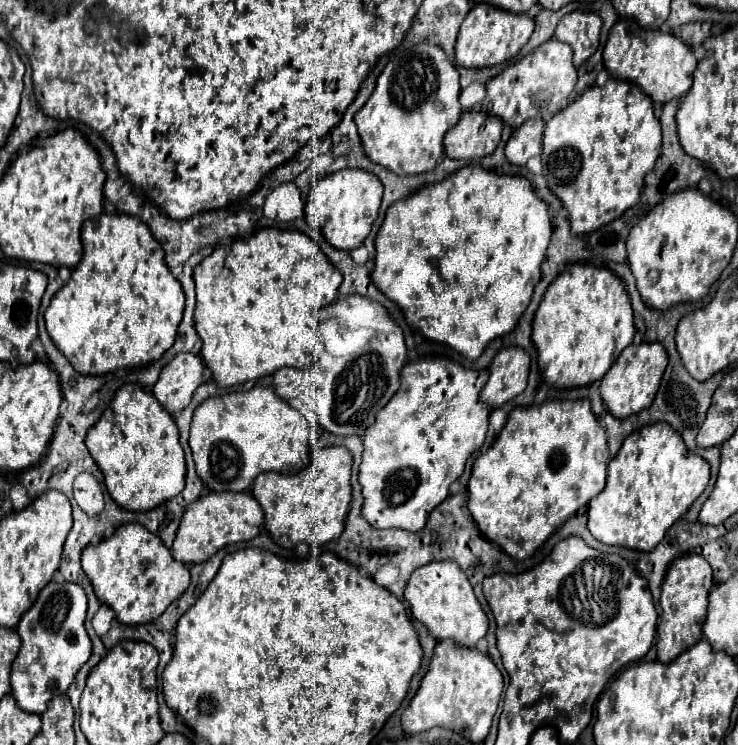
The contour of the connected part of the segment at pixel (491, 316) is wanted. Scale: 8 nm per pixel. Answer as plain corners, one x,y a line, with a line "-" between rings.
464,167
456,173
452,173
450,177
446,177
444,181
428,185
422,191
412,193
404,201
396,201
388,207
384,223
376,235
376,259
374,259
372,281
390,301
394,301
402,309
408,325
416,327
418,331
422,331
422,335
426,335
432,341
450,345
452,349
456,349
458,353
462,353
468,359
478,359
492,339
500,337
504,333
510,333
516,327
518,319
522,317
524,309
528,307
532,291
534,291
536,283
540,281
540,265
546,257
546,247
550,243
550,235
552,235
552,223
550,223
548,205
534,193
528,179
512,177
512,175
498,175
498,173
482,169
482,167

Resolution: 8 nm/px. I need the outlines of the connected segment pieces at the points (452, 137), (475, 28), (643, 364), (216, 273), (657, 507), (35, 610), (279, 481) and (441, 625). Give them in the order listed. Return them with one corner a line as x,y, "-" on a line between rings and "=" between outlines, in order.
464,111
460,121
444,135
444,153
450,159
474,159
490,155
502,133
502,121
478,111
=
478,3
474,5
474,9
470,9
460,27
456,41
456,61
458,65
468,69
482,69
506,63
528,43
532,31
534,31
534,19
528,13
516,15
488,3
=
662,343
628,345
620,353
620,357
614,361
614,365
608,369
608,373
604,375
602,385
600,385
600,395
602,395
602,401
608,407
608,411
618,419
626,419
626,417
646,409
648,405
652,405
666,365
668,365
668,353
=
266,227
248,239
236,239
230,245
218,245
212,255
194,267
194,281
196,329
202,339
200,355
212,371
214,383
218,387
232,387
250,379
272,375
282,367
302,369
304,379
304,369
316,361
314,351
322,347
316,337
322,319
316,317
324,305
330,305
338,297
342,277
308,235
300,231
=
668,423
646,425
624,441
618,455
608,465
608,483
596,499
588,505
588,529
604,545
628,547
636,551
652,551
688,507
702,495
710,481
710,465
700,455
694,455
684,445
682,437
=
48,583
32,609
24,613
16,631
22,639
20,653
12,665
12,695
20,709
28,713
44,713
52,697
64,695
74,681
78,669
92,655
92,641
86,633
86,593
76,583
=
333,446
313,451
310,463
296,475
280,475
276,471
260,473
252,485
252,495
266,513
266,529
282,547
296,543
324,545
338,539
344,531
344,519
352,501
350,487
352,455
344,446
=
432,561
416,569
406,585
404,597
412,615
436,639
452,639
458,645
476,647
488,631
488,617
482,611
468,577
452,561

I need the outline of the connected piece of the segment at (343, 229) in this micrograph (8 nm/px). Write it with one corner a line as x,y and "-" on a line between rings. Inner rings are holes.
342,169
320,178
311,188
304,207
304,218
309,226
320,229
326,241
342,251
352,251
364,243
372,223
378,217
380,199
382,199
380,181
360,169

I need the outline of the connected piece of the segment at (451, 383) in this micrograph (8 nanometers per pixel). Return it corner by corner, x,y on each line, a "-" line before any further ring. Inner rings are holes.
428,356
404,365
396,397
378,413
374,425
370,425
362,437
364,457
358,481
364,495
362,517
372,527
420,531
426,525
430,511
450,495
450,485
462,475
468,457
480,449
486,439
490,409
478,399
484,381
488,381
488,371
466,369
446,357

